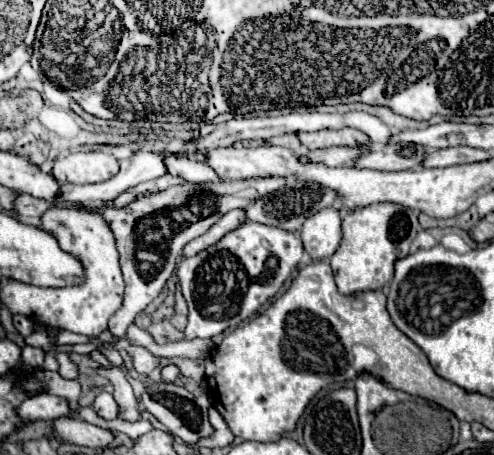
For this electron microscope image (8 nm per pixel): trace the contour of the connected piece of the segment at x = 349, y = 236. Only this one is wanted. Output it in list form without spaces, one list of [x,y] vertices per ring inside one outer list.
[[[370,204],[346,214],[342,220],[342,242],[330,258],[338,290],[346,296],[380,290],[392,280],[392,264],[410,252],[410,244],[414,242],[418,230],[420,224],[416,212],[398,204]]]

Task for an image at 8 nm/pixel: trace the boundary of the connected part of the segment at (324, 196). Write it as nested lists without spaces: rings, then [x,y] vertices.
[[[290,180],[290,184],[276,190],[274,194],[254,200],[250,206],[246,206],[246,212],[248,212],[248,220],[252,220],[252,222],[276,226],[286,232],[300,232],[300,228],[308,216],[316,214],[318,210],[322,210],[326,206],[332,206],[334,202],[336,202],[336,192],[332,192],[330,188],[324,188],[324,186],[312,184],[312,182],[302,182],[302,180]]]

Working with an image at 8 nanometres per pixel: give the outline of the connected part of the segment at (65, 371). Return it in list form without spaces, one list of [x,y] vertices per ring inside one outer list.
[[[56,352],[54,356],[56,356],[58,364],[60,364],[60,376],[62,376],[62,378],[76,378],[78,370],[76,370],[76,364],[68,358],[68,354],[64,354],[64,352]]]

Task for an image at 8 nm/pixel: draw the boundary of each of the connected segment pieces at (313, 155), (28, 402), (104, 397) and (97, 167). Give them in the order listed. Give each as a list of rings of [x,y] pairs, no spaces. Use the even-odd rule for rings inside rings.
[[[326,148],[326,150],[316,150],[316,152],[306,152],[300,154],[300,160],[320,160],[328,166],[344,166],[348,162],[352,162],[356,156],[360,156],[362,152],[356,152],[356,148]]]
[[[36,394],[36,396],[26,396],[24,402],[16,408],[16,414],[24,420],[36,422],[36,420],[56,420],[60,416],[70,414],[68,402],[60,396],[52,394]]]
[[[100,392],[96,398],[94,398],[94,404],[92,404],[94,412],[106,420],[112,420],[118,416],[118,404],[116,400],[112,398],[112,394],[108,392]]]
[[[78,152],[62,156],[52,166],[52,176],[64,184],[92,184],[104,182],[118,172],[118,160],[102,152]]]

